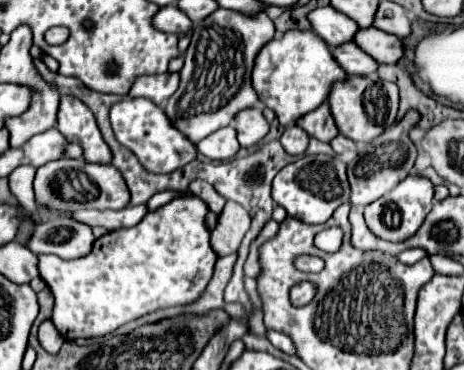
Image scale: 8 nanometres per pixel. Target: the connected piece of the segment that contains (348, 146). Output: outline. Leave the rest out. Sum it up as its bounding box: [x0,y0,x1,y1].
[331,136,357,154]

